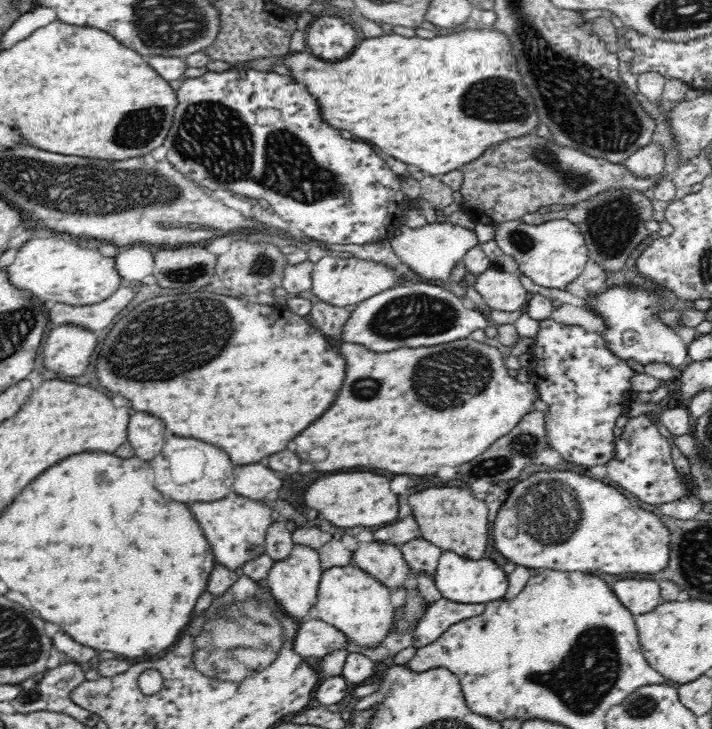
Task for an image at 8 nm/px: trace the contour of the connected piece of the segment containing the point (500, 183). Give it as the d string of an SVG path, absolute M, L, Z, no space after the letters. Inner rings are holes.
M536 132L508 138L485 152L484 156L460 168L463 174L460 209L474 224L499 225L522 219L526 213L535 213L541 206L575 205L610 189L630 188L645 193L663 180L661 175L638 177L628 171L623 162L616 164L593 157L538 136Z

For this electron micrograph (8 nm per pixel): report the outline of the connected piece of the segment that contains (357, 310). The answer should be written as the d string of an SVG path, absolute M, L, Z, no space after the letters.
M403 283L352 307L340 339L361 344L373 352L392 352L468 338L474 330L489 326L489 318L480 310L466 308L462 301L463 298L447 288L429 283Z

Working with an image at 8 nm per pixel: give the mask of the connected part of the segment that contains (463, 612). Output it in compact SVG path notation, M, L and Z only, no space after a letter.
M442 597L429 605L413 628L411 646L420 648L436 642L450 626L482 614L485 604L464 604Z

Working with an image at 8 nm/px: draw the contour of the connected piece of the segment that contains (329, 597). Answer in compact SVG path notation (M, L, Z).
M353 565L333 566L323 570L315 606L320 613L320 620L344 633L348 637L348 644L352 642L366 648L376 646L386 638L393 628L396 609L390 603L388 587Z

